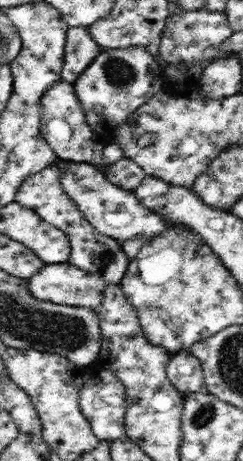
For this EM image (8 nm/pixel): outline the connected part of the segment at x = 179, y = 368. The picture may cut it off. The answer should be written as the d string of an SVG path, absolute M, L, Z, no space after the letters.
M181 349L172 354L166 373L175 388L184 394L197 392L203 387L202 362L191 349Z

